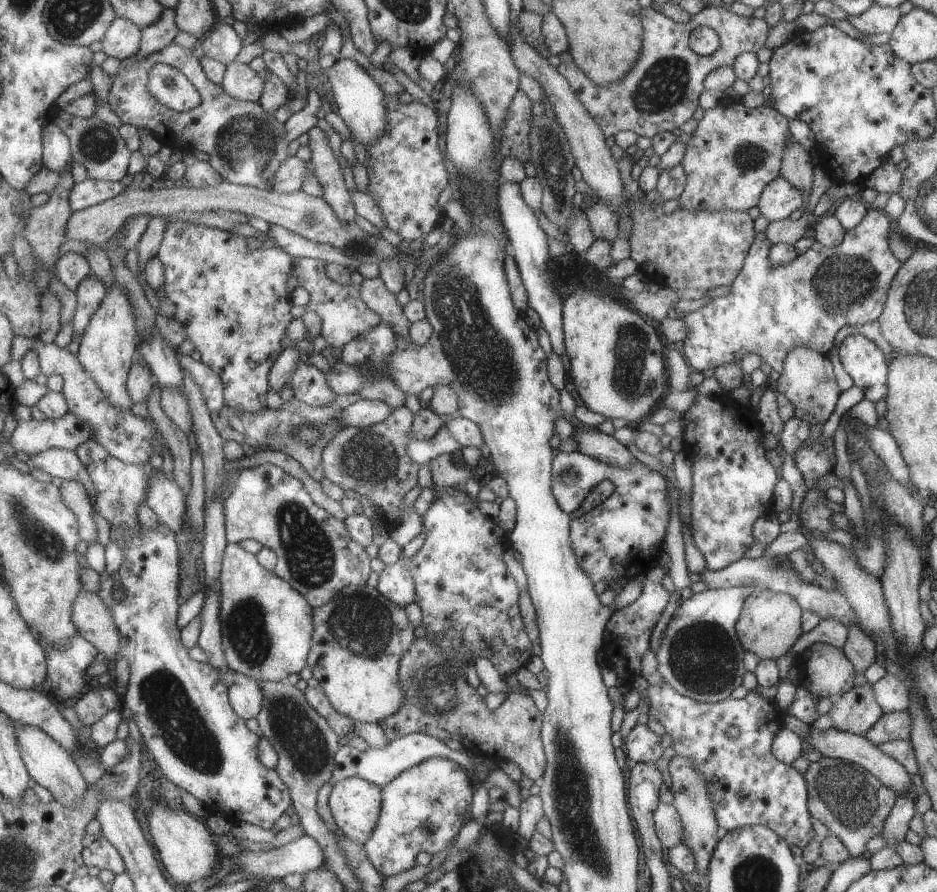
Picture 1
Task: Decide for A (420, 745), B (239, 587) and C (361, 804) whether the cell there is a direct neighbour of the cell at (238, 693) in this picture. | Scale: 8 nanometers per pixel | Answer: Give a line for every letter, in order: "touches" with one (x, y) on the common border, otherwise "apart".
A: apart
B: touches (247, 675)
C: apart

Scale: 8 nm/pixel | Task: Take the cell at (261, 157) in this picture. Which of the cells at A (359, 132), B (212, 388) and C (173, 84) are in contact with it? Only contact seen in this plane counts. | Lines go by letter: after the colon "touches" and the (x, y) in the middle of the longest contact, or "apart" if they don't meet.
A: apart
B: apart
C: touches (185, 76)

